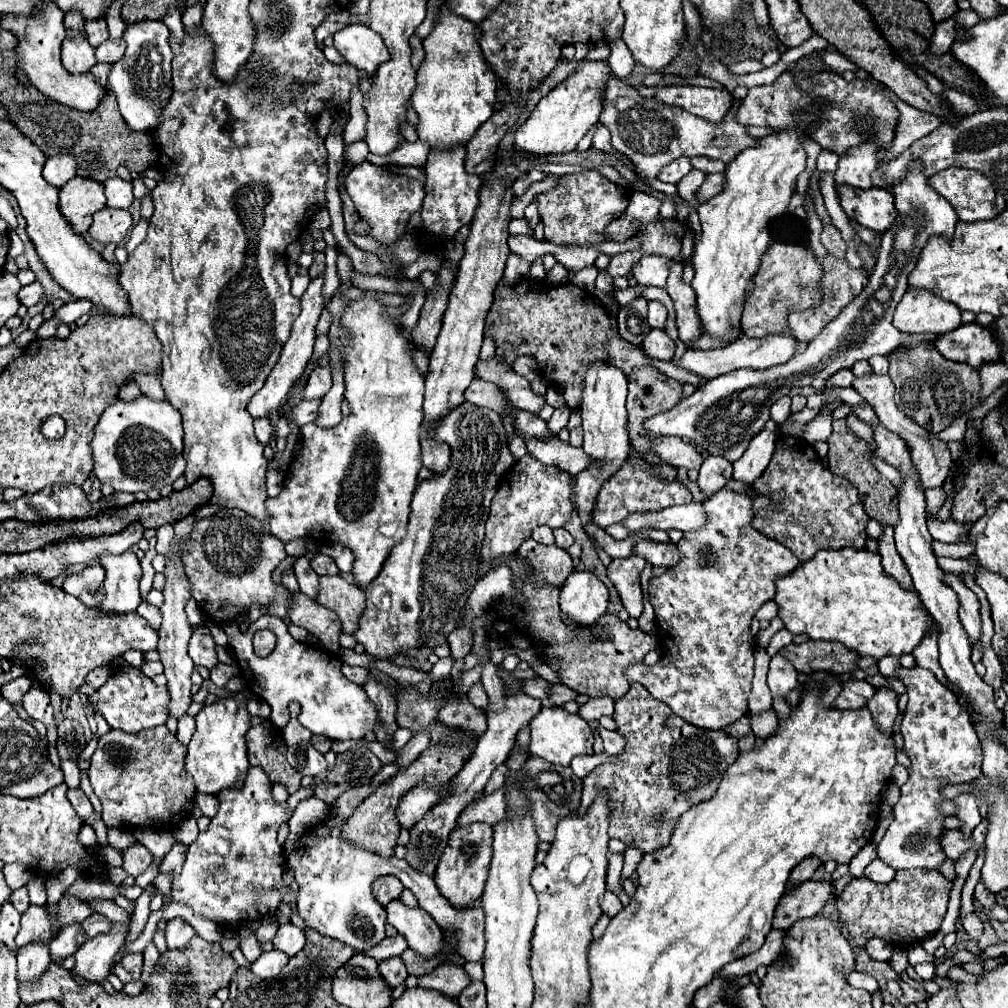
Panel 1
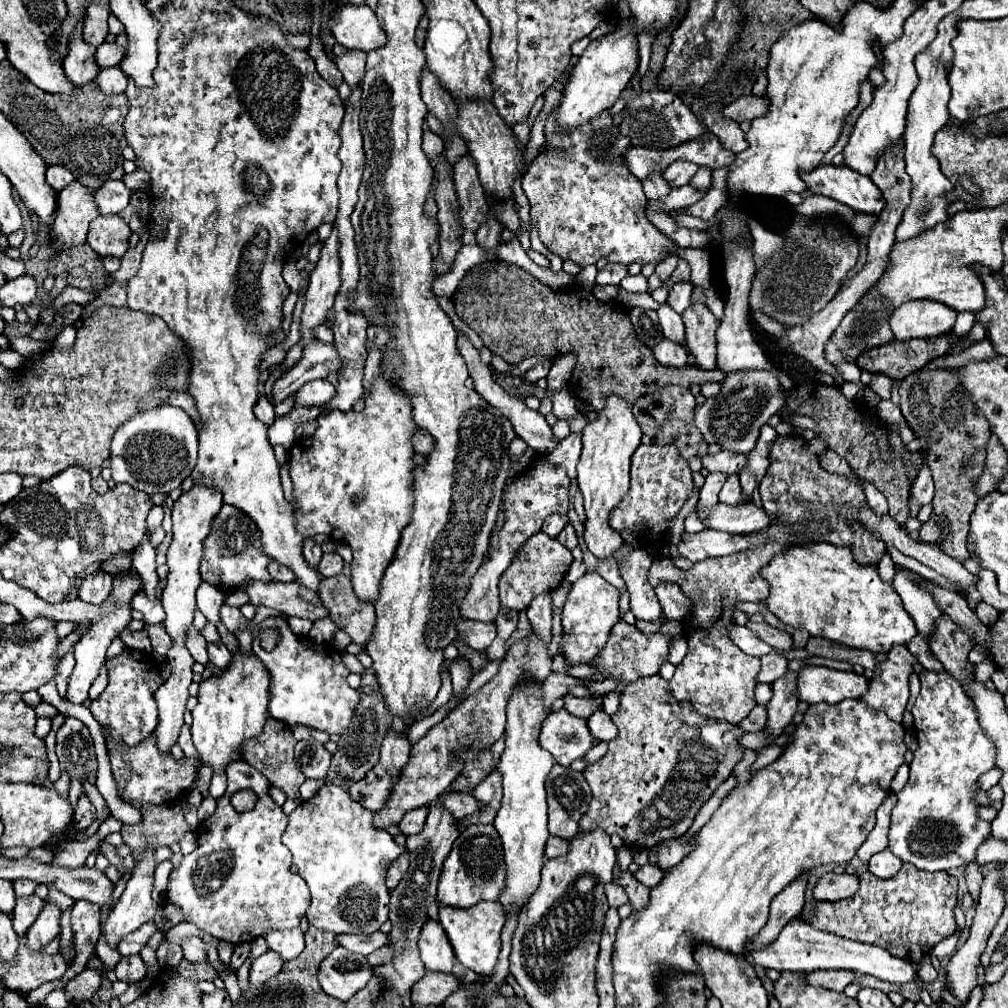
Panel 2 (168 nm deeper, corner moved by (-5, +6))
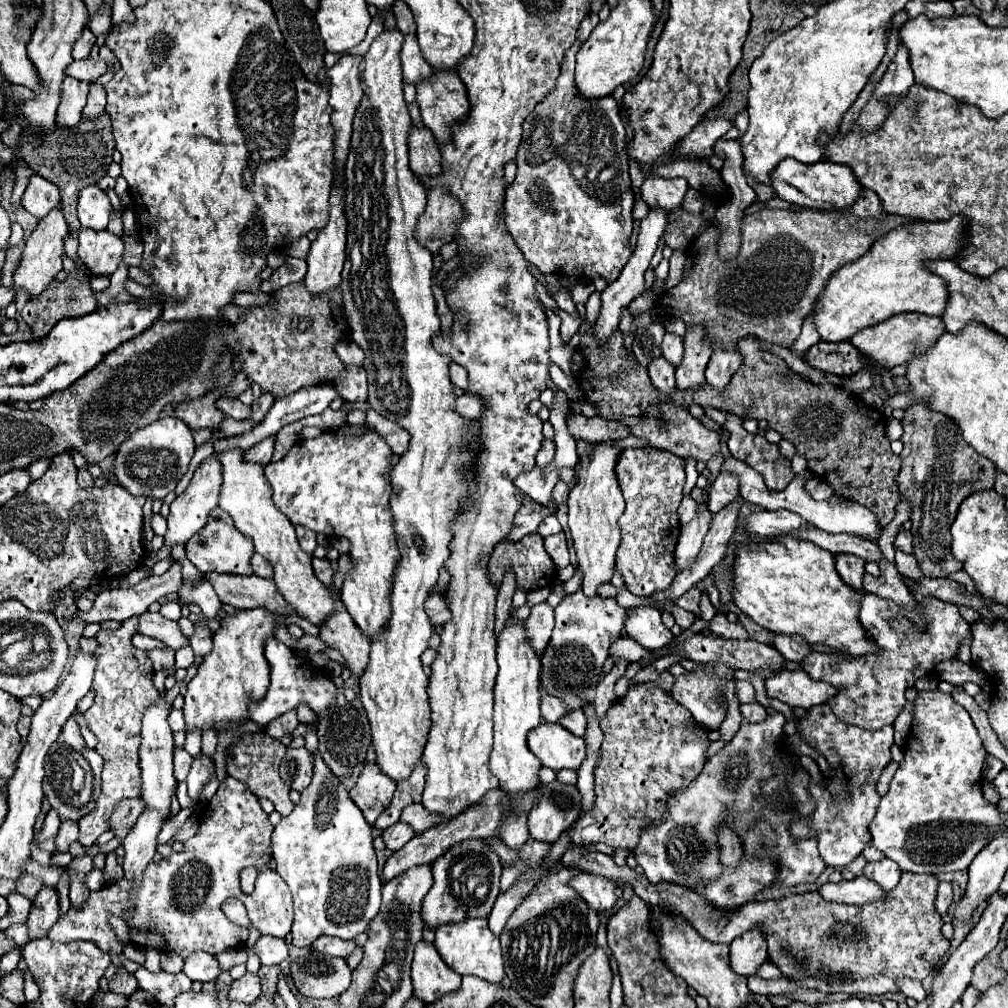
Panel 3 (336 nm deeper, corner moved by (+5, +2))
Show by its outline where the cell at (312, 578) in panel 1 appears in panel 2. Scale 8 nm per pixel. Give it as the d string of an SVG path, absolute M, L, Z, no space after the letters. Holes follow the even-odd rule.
M306 538L304 540L304 560L308 562L308 566L316 568L318 562L320 562L320 556L322 556L322 550L318 544L312 542L312 538Z

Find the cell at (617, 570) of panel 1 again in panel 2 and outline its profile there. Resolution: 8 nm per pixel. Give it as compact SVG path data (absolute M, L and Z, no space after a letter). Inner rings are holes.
M634 548L630 554L618 562L620 576L626 582L626 590L630 594L630 610L638 620L656 620L660 618L658 598L648 584L648 568L652 560L644 548Z

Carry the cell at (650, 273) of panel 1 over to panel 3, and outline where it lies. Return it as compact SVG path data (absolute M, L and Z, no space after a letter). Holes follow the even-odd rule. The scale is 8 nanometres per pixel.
M576 38L574 46L570 46L570 50L566 50L564 54L564 62L562 62L562 70L560 70L560 76L556 80L556 88L546 94L534 108L534 112L528 114L528 118L524 120L524 136L522 136L522 142L520 142L520 148L518 148L518 160L516 160L516 166L518 166L518 172L516 172L516 180L512 182L512 186L508 186L506 190L506 202L504 202L504 220L506 220L506 226L512 234L512 238L516 240L518 248L522 250L524 258L528 262L532 262L542 274L564 274L564 276L570 276L574 274L576 278L594 278L594 276L600 276L604 278L606 282L614 282L618 278L618 274L622 272L622 268L626 266L628 258L630 258L630 234L632 234L632 208L634 208L634 192L632 192L632 186L630 186L630 174L628 174L628 154L626 154L626 130L624 130L624 124L620 120L620 106L618 102L614 100L614 96L606 96L606 98L582 98L578 94L578 88L574 86L574 58L576 58L576 52L580 50L582 46L582 40Z

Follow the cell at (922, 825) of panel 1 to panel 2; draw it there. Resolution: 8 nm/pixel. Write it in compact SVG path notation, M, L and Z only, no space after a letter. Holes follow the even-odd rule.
M924 670L918 676L922 690L912 708L914 730L918 730L916 732L918 750L914 752L914 760L910 762L910 780L898 792L898 804L892 810L888 848L900 860L910 862L920 870L928 872L952 870L956 866L974 862L978 844L990 836L990 822L984 822L976 816L978 806L972 802L972 798L978 792L976 788L978 776L994 768L996 750L994 744L986 738L986 734L980 730L972 700L964 694L960 682L956 682L952 674L946 674L946 670L940 672Z

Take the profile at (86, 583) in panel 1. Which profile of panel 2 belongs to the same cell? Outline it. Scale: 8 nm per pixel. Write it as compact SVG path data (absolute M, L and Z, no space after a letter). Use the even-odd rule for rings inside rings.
M96 570L82 580L78 588L78 598L88 604L102 604L110 594L110 586L112 586L112 576L102 570Z

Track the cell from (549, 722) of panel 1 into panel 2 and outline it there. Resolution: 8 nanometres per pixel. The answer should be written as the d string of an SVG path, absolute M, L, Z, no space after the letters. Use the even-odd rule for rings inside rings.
M562 708L546 716L538 742L560 766L570 766L576 758L586 756L598 740L590 734L586 718L576 718Z

